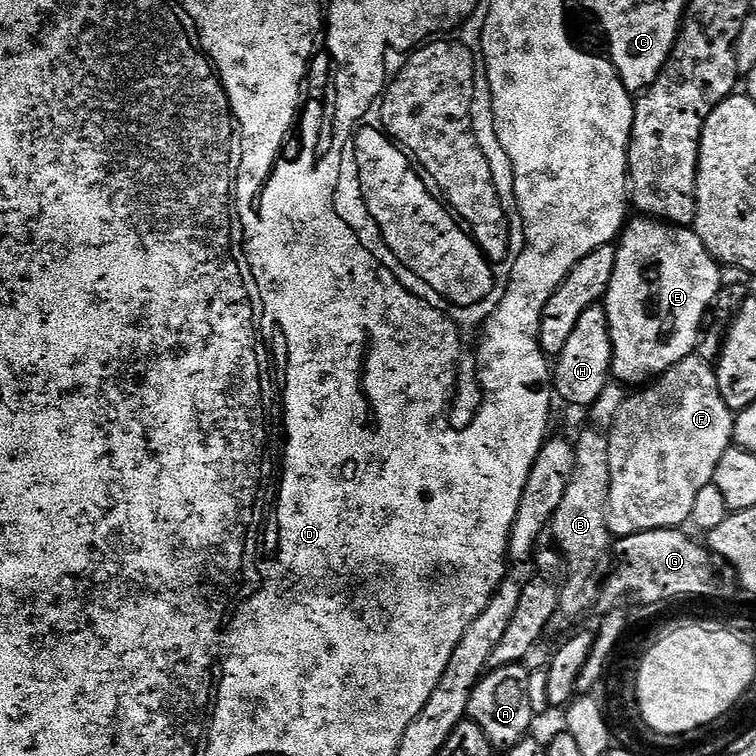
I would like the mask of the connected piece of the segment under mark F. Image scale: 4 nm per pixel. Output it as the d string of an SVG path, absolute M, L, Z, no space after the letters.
M695 354L686 357L682 362L678 362L673 368L663 372L651 381L647 386L633 391L633 394L625 395L622 402L622 410L614 418L614 422L607 429L608 445L610 446L610 498L608 499L608 531L613 537L629 536L638 534L646 530L662 530L663 528L683 529L691 521L694 501L698 490L702 486L711 484L714 478L714 470L718 470L718 462L722 459L722 454L726 454L728 448L733 447L732 431L734 430L734 413L731 408L722 402L722 394L718 386L715 367L709 361L704 360Z

